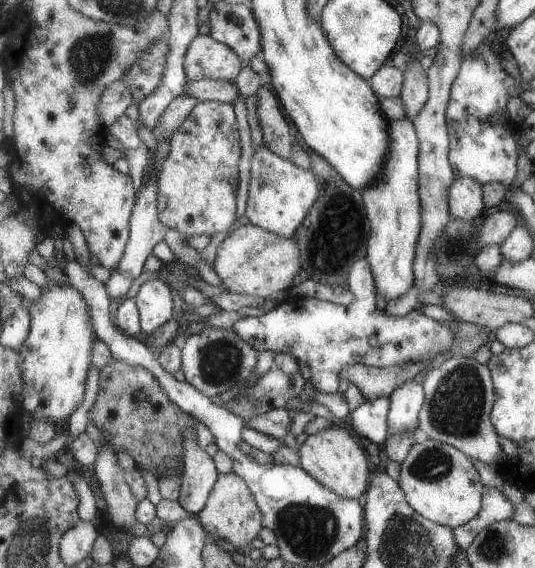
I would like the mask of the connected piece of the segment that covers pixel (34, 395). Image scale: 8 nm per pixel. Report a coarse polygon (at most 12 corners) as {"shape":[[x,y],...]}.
{"shape":[[71,283],[27,304],[19,354],[32,418],[85,398],[94,325]]}

